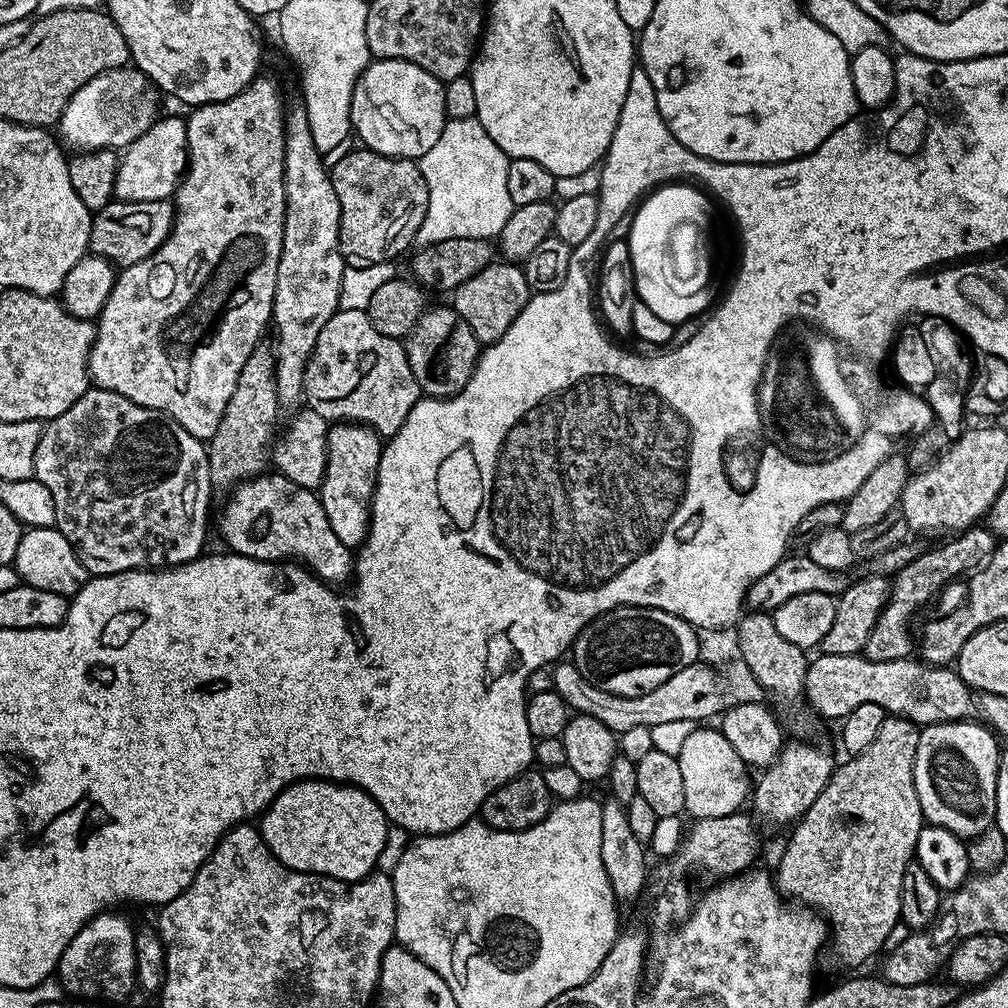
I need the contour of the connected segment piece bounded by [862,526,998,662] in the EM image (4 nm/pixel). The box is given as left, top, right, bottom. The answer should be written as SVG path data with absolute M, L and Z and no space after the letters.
M987 526L965 528L963 532L945 540L948 540L945 544L940 544L929 552L921 551L915 560L895 573L888 600L878 622L874 622L874 630L870 630L870 638L862 653L867 660L894 662L909 659L914 652L914 636L912 640L912 632L908 627L911 626L916 611L926 607L951 580L964 575L967 577L973 570L979 569L998 543L998 537Z

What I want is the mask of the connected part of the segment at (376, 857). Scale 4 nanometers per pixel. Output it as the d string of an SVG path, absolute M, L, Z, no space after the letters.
M298 780L274 797L271 806L259 817L258 827L261 838L274 858L278 858L278 862L290 870L351 882L372 875L379 865L390 821L374 797L361 788L355 788L353 784L337 784L330 780Z

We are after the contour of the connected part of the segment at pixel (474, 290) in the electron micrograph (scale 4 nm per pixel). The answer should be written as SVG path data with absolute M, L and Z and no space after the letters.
M493 262L487 264L474 278L466 278L462 286L451 293L450 304L456 312L474 330L481 345L487 346L498 342L506 330L510 330L510 322L522 314L530 295L523 267L516 262Z

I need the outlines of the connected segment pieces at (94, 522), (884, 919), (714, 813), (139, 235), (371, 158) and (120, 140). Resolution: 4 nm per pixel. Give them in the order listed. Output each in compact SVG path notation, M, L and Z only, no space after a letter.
M95 386L89 387L88 392L82 394L82 398L78 398L78 402L74 402L74 406L70 406L70 410L66 410L66 414L62 414L58 418L49 420L44 424L44 433L38 442L38 450L34 454L34 466L36 467L34 473L35 478L40 480L43 486L46 486L54 496L54 510L56 511L55 528L72 543L74 550L78 554L78 558L82 562L82 566L86 566L86 570L93 577L109 576L110 574L118 574L119 572L129 572L132 568L170 568L173 564L185 564L186 562L195 560L197 556L205 551L204 531L208 528L208 499L214 495L210 470L208 469L208 450L205 441L194 438L185 428L178 426L178 422L174 422L169 416L162 414L158 410L147 408L146 406L138 406L134 402L130 402L130 398L122 398L122 394L114 394L105 388L98 388Z
M889 715L878 730L878 735L866 750L849 755L845 764L841 763L833 772L826 790L814 798L814 806L806 810L806 814L796 821L791 829L792 837L788 840L788 845L784 848L784 853L780 856L780 865L774 871L774 883L785 897L799 902L820 913L826 918L826 923L830 929L830 952L836 955L836 960L844 968L856 968L859 964L864 964L888 939L892 936L892 931L898 928L900 924L900 899L902 898L902 874L906 874L909 864L913 863L916 854L916 843L918 834L924 827L926 821L920 803L918 794L914 786L914 758L918 750L918 738L920 737L920 728L910 721L904 720L901 716Z
M695 727L682 744L677 760L685 783L685 811L689 817L692 815L696 820L726 817L741 811L749 801L752 789L749 765L739 757L737 750L717 727Z
M171 199L125 204L113 202L105 206L92 218L89 249L95 255L109 260L112 265L128 268L134 262L142 262L172 233L172 222L176 218L176 210Z
M355 150L346 154L337 165L332 166L330 175L334 186L334 194L338 194L338 206L340 207L340 252L344 255L345 261L351 262L356 266L362 264L386 264L395 261L397 259L395 256L402 255L404 251L407 253L413 247L418 230L422 226L422 218L426 218L426 210L428 209L426 178L422 178L422 170L415 159L403 156L383 156L377 152L369 152L367 150Z
M135 66L115 68L98 74L86 82L70 98L58 121L58 136L69 149L77 153L94 152L102 148L123 150L133 144L158 119L161 93L155 84Z

